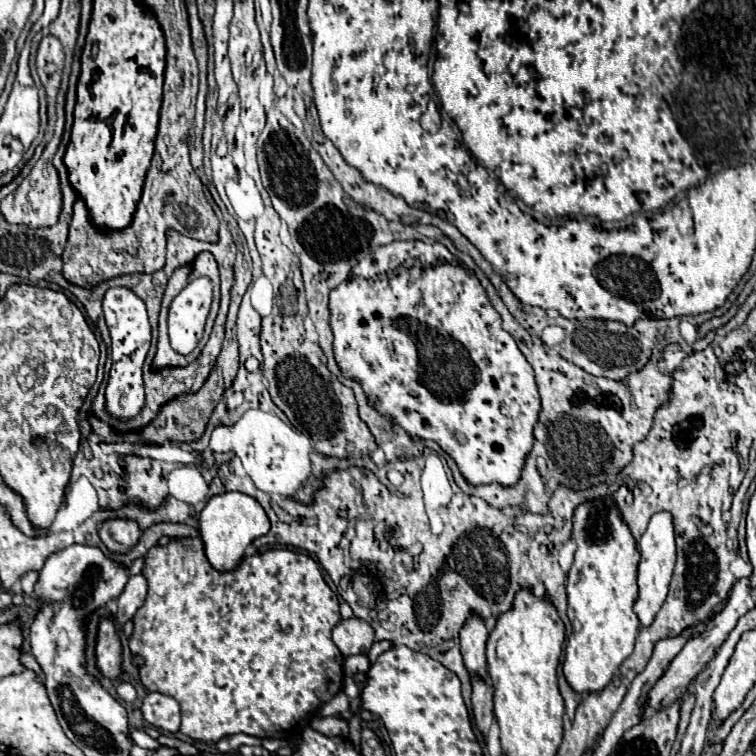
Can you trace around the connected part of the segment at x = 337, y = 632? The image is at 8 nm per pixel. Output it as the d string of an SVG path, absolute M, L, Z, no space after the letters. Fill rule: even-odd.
M350 617L350 619L342 619L334 627L332 639L344 657L356 653L368 653L374 643L374 629L368 621Z

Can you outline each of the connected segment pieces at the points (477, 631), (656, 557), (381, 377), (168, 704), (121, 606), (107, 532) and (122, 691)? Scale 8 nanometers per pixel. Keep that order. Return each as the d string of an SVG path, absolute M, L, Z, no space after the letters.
M470 615L460 631L462 657L470 675L474 673L482 677L488 675L486 673L486 639L488 639L488 629L484 619L478 615Z
M660 511L656 515L652 515L646 533L642 535L640 543L640 553L642 559L638 563L638 587L640 587L640 595L634 603L634 613L640 619L640 625L650 625L658 613L658 609L662 607L666 595L668 595L668 583L674 571L674 563L676 563L676 533L674 533L674 525L672 525L672 515L668 511Z
M396 241L384 247L378 247L370 255L366 255L350 273L350 277L338 285L330 293L330 325L334 331L334 355L336 363L340 365L346 377L354 377L362 383L370 405L374 405L380 413L392 415L400 427L404 427L412 437L418 439L434 439L460 467L468 483L500 483L500 485L514 485L520 477L524 467L524 457L532 449L534 435L532 427L538 419L540 411L540 395L534 383L534 371L522 351L518 349L516 341L510 333L502 329L502 319L498 311L492 307L490 299L486 297L484 287L480 285L474 271L460 265L460 261L442 245L442 243L424 243L424 241Z
M148 693L142 701L142 715L148 725L162 729L164 733L176 733L180 725L180 705L162 693Z
M142 573L132 575L122 591L122 595L118 597L118 621L126 623L128 619L134 617L134 613L138 611L138 607L144 603L146 597L146 579Z
M108 519L100 525L100 539L112 553L126 553L138 537L140 529L132 519Z
M120 681L120 685L116 687L116 693L118 693L120 699L124 699L124 701L128 701L128 703L132 703L132 701L136 699L136 689L134 689L132 683L128 683L128 681Z

